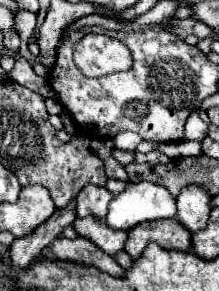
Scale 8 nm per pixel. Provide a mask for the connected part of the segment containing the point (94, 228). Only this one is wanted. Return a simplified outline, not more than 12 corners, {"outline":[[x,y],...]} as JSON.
{"outline":[[87,216],[73,222],[79,236],[109,256],[123,250],[127,232]]}

